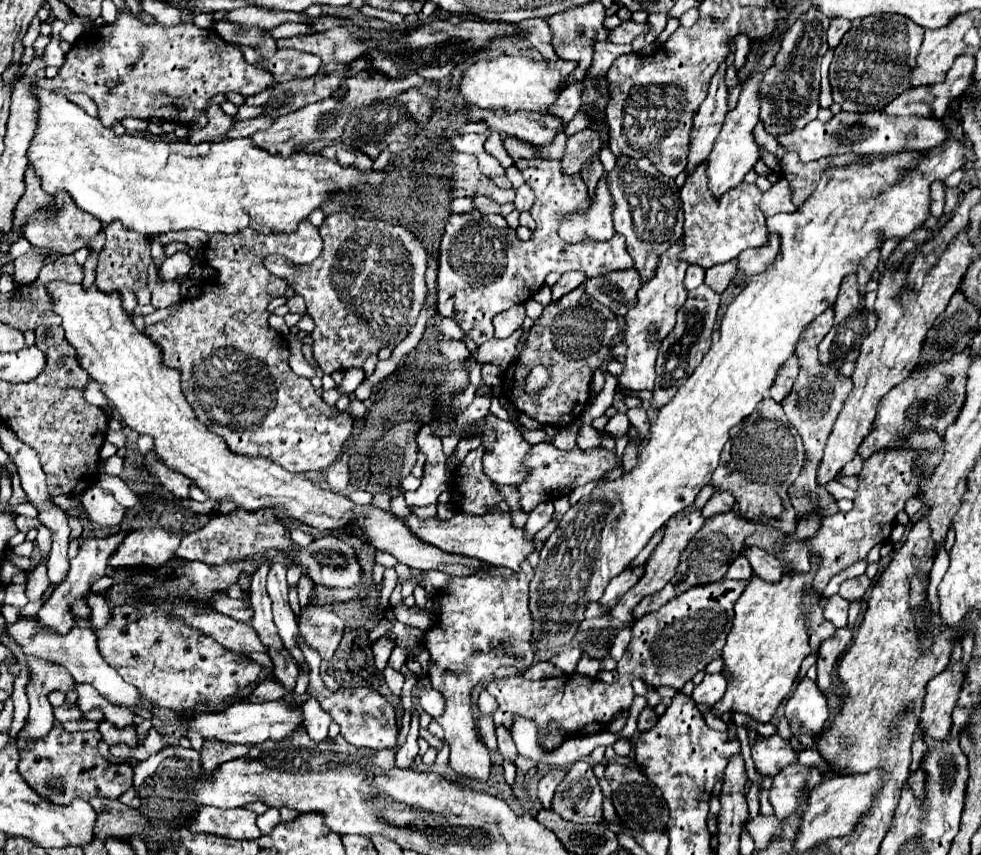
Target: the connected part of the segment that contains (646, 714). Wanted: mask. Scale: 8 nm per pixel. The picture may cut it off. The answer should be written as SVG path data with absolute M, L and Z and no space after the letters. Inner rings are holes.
M646 707L638 717L638 731L648 731L652 725L656 725L656 721L658 721L658 715L654 713L654 709Z

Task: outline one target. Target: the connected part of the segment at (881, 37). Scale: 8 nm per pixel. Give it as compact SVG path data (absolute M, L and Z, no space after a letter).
M882 13L880 17L862 19L860 27L846 31L840 45L834 49L834 61L830 65L834 103L840 103L844 111L866 113L878 111L898 97L910 87L922 37L924 29L920 29L920 25L908 17L900 17L898 13Z

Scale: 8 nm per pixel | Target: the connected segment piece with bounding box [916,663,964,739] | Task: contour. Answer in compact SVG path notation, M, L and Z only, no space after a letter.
M950 665L926 685L926 697L918 721L918 735L944 739L952 727L952 709L964 681L962 665Z

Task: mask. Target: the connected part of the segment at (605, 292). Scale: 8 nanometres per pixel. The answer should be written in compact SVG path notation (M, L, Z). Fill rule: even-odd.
M636 269L612 271L606 275L598 275L586 281L586 293L600 301L602 305L610 307L616 317L624 317L632 305L636 305L638 289L642 287L640 273Z

